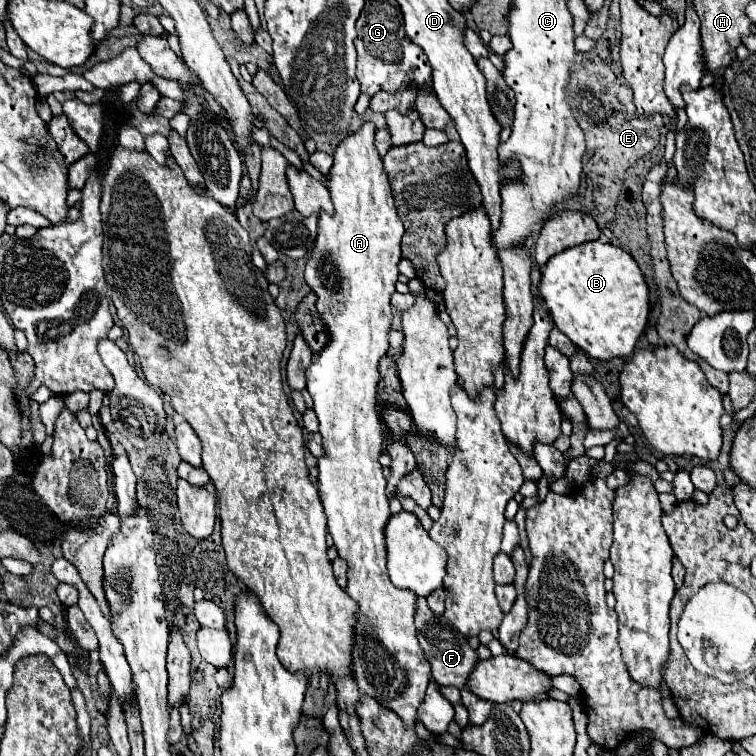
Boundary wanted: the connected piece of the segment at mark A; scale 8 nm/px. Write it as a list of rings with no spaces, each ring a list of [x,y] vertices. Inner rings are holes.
[[[363,122],[361,128],[353,134],[349,134],[345,140],[341,140],[337,146],[335,146],[335,152],[333,152],[333,166],[329,170],[329,192],[331,192],[331,200],[333,200],[333,206],[335,206],[335,212],[333,214],[325,214],[321,212],[319,214],[319,234],[317,234],[317,240],[315,240],[315,246],[309,250],[309,258],[307,258],[307,266],[305,266],[305,282],[309,284],[309,288],[313,290],[313,294],[317,296],[317,310],[319,314],[323,316],[323,322],[329,330],[329,344],[323,348],[323,352],[319,356],[313,356],[313,362],[307,370],[307,390],[315,402],[315,414],[321,422],[321,428],[319,428],[319,434],[323,436],[323,448],[325,448],[325,456],[319,458],[319,494],[321,494],[321,504],[323,504],[323,510],[325,510],[325,516],[327,516],[327,532],[333,536],[333,542],[335,542],[335,548],[337,548],[337,554],[347,562],[347,578],[349,578],[349,584],[345,588],[345,592],[357,602],[359,610],[357,610],[357,624],[355,624],[355,644],[353,644],[353,678],[357,680],[357,686],[359,686],[359,692],[375,698],[381,706],[393,710],[407,728],[413,728],[415,720],[417,720],[417,708],[419,704],[423,702],[425,698],[425,688],[431,680],[431,666],[429,662],[425,660],[421,648],[419,648],[419,642],[417,642],[417,632],[415,632],[415,622],[413,622],[413,616],[415,616],[415,600],[417,596],[411,592],[411,590],[401,590],[397,586],[391,584],[389,580],[389,574],[387,574],[387,566],[385,566],[385,556],[387,556],[387,548],[385,548],[385,524],[391,516],[389,512],[389,498],[385,496],[385,476],[383,476],[383,466],[377,462],[379,454],[383,452],[381,446],[383,446],[383,438],[381,438],[381,432],[383,432],[383,426],[381,426],[381,420],[379,420],[379,414],[375,410],[375,396],[377,396],[377,382],[379,382],[379,372],[377,372],[377,364],[381,360],[381,356],[387,354],[389,350],[389,340],[387,340],[387,332],[391,328],[391,294],[395,292],[395,282],[397,282],[397,264],[401,260],[401,238],[405,234],[405,228],[403,228],[403,222],[401,218],[397,216],[397,210],[395,210],[395,204],[393,204],[393,198],[391,198],[391,186],[389,186],[389,178],[383,170],[383,160],[381,156],[377,154],[377,148],[375,148],[375,124],[373,122]]]

